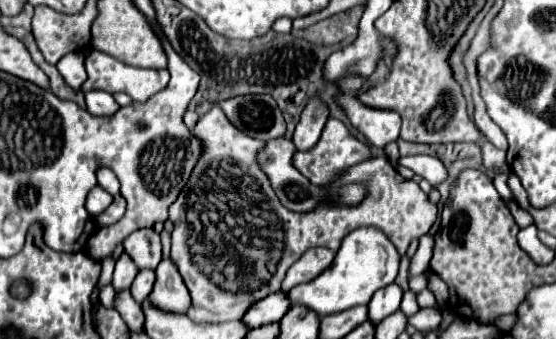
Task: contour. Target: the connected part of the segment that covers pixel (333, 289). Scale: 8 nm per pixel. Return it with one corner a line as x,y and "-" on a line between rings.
371,226
359,228
345,236
333,264
323,274
319,274
311,282
297,284
293,290
289,290
287,298
293,304
303,304
311,308
313,312
317,312
319,318
329,314
339,314
353,306
369,304
371,296
379,288
385,288
395,280
397,268
399,268
399,254
391,244
391,240
377,228

